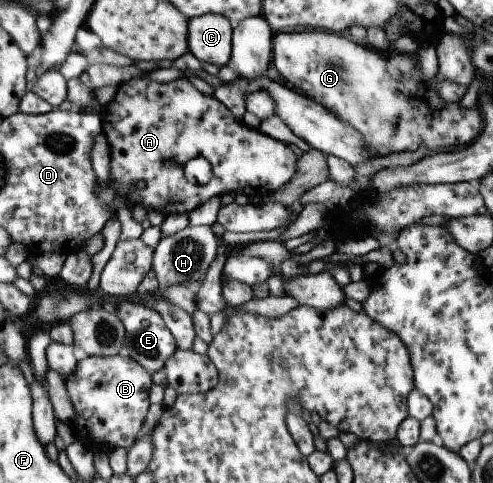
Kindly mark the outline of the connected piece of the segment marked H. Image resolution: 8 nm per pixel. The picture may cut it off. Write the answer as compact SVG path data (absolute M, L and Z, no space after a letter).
M202 225L186 228L169 237L163 237L154 247L154 264L152 270L159 277L160 288L173 287L173 285L193 285L202 282L208 274L213 261L219 255L221 240L213 233L211 226Z

